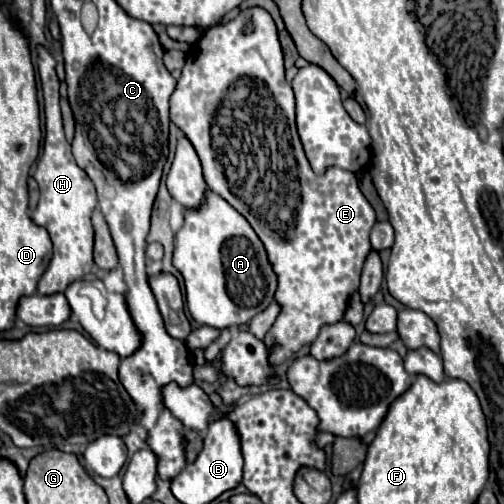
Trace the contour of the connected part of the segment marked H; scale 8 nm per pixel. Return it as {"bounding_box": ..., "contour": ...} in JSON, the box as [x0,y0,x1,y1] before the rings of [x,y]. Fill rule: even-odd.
{"bounding_box":[31,46,97,296],"contour":[[[37,46],[37,70],[43,86],[47,132],[45,132],[43,156],[39,158],[37,170],[33,174],[33,178],[39,184],[41,198],[39,198],[39,206],[31,214],[31,220],[39,226],[45,226],[45,230],[53,240],[53,258],[39,280],[39,290],[37,290],[43,296],[51,296],[57,292],[65,292],[65,288],[71,282],[83,278],[93,268],[91,214],[97,208],[97,196],[95,196],[95,186],[91,184],[89,176],[75,164],[75,158],[71,154],[71,144],[65,140],[61,110],[59,110],[59,78],[55,74],[55,58],[43,46]]]}

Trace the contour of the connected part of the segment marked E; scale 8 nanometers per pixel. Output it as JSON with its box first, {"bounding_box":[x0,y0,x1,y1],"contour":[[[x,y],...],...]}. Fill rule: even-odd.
{"bounding_box":[171,8,375,366],"contour":[[[247,8],[229,24],[207,30],[207,34],[193,44],[183,66],[183,76],[179,78],[177,88],[171,96],[171,122],[177,124],[177,128],[189,138],[195,152],[199,154],[209,190],[217,192],[237,212],[241,212],[267,248],[269,262],[273,264],[273,270],[279,278],[275,300],[281,304],[283,310],[273,328],[267,332],[265,342],[271,348],[269,362],[273,366],[279,366],[281,362],[291,358],[301,346],[311,344],[325,324],[335,324],[343,320],[347,300],[359,288],[361,268],[367,254],[371,252],[369,232],[375,224],[375,212],[361,194],[353,172],[329,168],[325,176],[317,176],[311,170],[295,128],[295,98],[291,84],[285,80],[283,52],[277,38],[277,28],[269,12],[265,12],[263,8]],[[265,88],[269,88],[275,102],[283,110],[285,126],[289,130],[289,140],[279,142],[279,146],[275,146],[273,140],[269,142],[265,138],[267,132],[273,138],[271,122],[275,110],[273,104],[267,104],[271,100],[267,98],[267,94],[263,94]]]}

